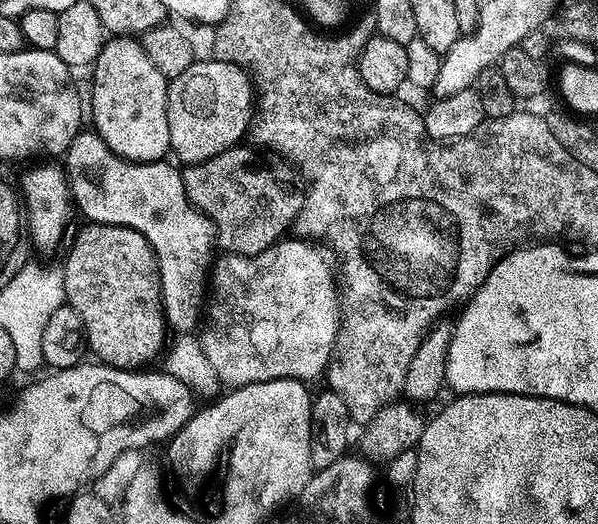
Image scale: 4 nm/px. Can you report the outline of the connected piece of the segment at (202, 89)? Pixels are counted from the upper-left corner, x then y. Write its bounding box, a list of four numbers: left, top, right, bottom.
[167,57,257,165]

